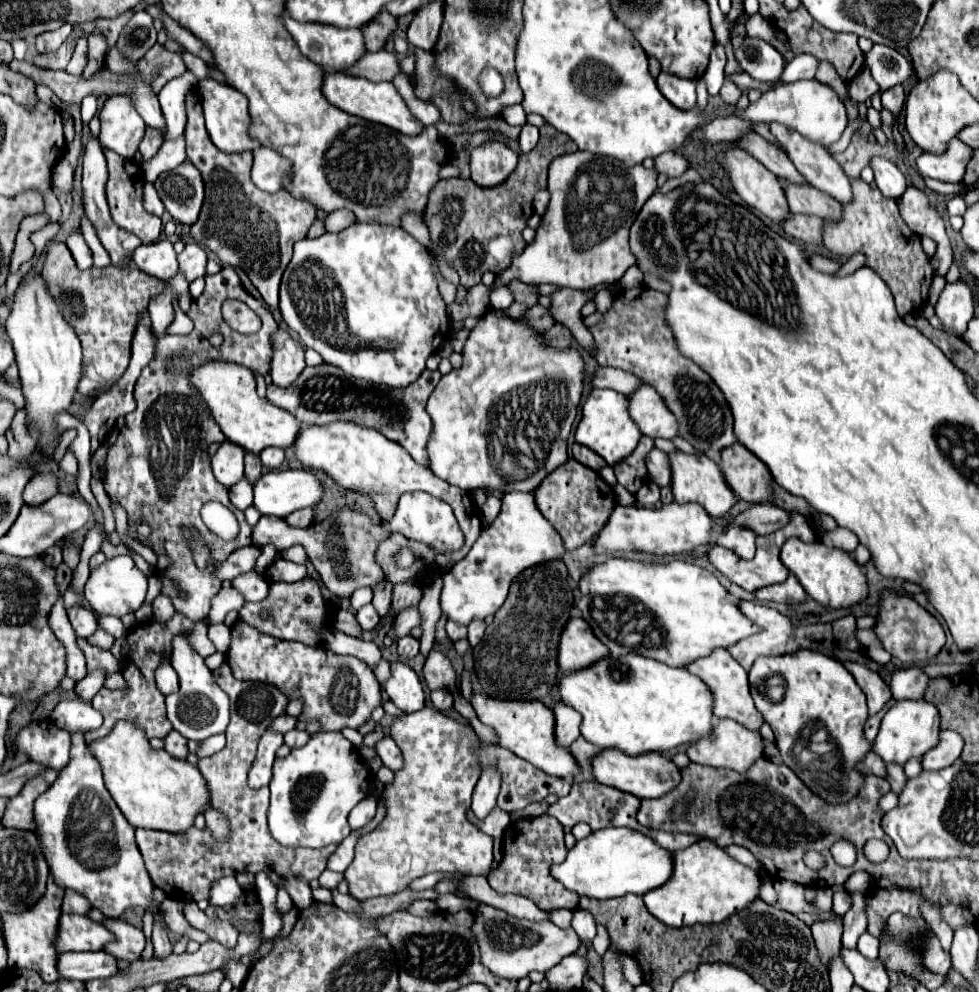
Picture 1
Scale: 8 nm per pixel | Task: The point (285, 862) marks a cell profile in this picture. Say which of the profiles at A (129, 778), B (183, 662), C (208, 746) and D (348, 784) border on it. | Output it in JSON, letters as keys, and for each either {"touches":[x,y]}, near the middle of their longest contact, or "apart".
{"A":{"touches":[163,830]},"B":{"touches":[227,695]},"C":{"touches":[219,750]},"D":{"touches":[282,843]}}

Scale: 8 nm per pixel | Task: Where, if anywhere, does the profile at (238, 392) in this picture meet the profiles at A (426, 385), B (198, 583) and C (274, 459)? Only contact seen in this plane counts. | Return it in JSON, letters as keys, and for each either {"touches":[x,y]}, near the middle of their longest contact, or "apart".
{"A":{"touches":[286,410]},"B":{"touches":[199,390]},"C":{"touches":[272,446]}}

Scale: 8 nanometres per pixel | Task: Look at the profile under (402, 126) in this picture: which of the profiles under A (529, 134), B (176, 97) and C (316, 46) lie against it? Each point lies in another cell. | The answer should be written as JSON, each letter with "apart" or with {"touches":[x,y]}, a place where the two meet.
{"A":"apart","B":"apart","C":{"touches":[337,71]}}

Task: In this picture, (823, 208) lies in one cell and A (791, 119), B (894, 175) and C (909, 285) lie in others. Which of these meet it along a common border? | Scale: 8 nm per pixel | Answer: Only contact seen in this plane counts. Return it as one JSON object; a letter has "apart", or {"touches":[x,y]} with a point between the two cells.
{"A":"apart","B":"apart","C":{"touches":[838,219]}}

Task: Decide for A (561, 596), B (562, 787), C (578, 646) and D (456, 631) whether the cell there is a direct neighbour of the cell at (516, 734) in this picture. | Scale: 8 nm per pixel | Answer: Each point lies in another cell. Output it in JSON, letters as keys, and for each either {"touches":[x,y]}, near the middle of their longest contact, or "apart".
{"A":{"touches":[511,699]},"B":{"touches":[533,765]},"C":"apart","D":"apart"}

